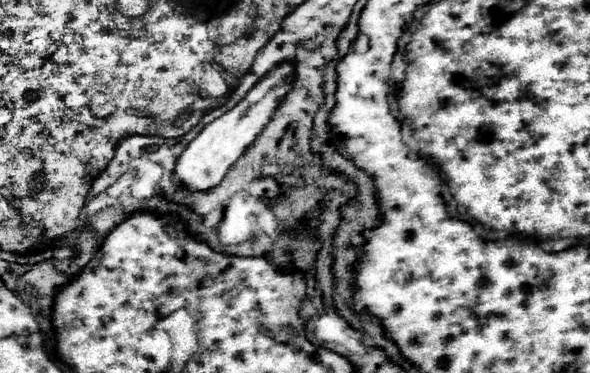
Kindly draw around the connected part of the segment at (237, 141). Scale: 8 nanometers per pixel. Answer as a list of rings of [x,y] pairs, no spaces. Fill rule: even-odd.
[[[290,63],[278,65],[276,69],[272,69],[272,73],[268,73],[268,77],[264,77],[264,81],[258,81],[248,91],[248,97],[244,97],[244,101],[240,101],[236,109],[230,109],[228,113],[224,113],[224,117],[206,125],[200,131],[200,135],[194,141],[190,141],[182,151],[182,155],[176,159],[176,165],[174,165],[176,181],[188,191],[208,191],[216,187],[224,179],[232,163],[246,151],[246,147],[256,139],[256,135],[270,121],[272,113],[280,103],[280,97],[284,97],[284,93],[292,89],[292,79],[294,79],[292,65]]]

